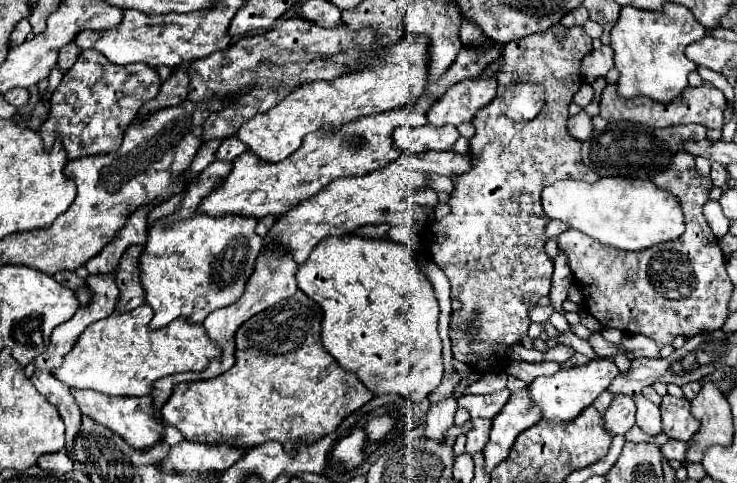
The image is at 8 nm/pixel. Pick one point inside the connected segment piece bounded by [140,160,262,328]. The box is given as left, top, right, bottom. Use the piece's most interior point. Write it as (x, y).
(193, 263)

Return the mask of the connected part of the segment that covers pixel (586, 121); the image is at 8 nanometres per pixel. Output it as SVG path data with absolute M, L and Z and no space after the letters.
M580 112L578 116L572 116L572 118L568 120L568 126L566 126L566 128L570 130L570 136L572 136L572 138L584 142L584 140L592 134L592 120L590 120L584 112Z

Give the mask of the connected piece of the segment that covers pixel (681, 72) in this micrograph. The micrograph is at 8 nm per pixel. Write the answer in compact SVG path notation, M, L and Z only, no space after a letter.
M666 2L662 12L632 6L622 8L620 18L610 32L614 62L620 72L618 92L626 98L648 96L656 102L672 102L688 86L688 74L696 70L694 62L686 60L684 50L688 44L702 40L706 34L706 28L694 18L694 14L680 4Z

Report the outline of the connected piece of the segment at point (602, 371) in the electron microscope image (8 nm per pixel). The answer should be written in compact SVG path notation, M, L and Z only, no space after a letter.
M608 358L590 360L584 366L574 366L570 370L560 370L552 376L540 376L530 384L530 394L536 406L542 410L542 418L546 420L572 420L580 410L590 406L618 376L618 368Z

